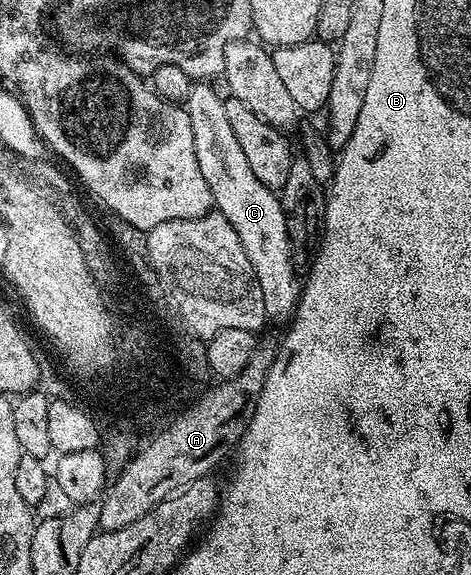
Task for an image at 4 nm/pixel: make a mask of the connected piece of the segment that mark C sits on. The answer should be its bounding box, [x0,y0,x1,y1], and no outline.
[184,82,303,321]

